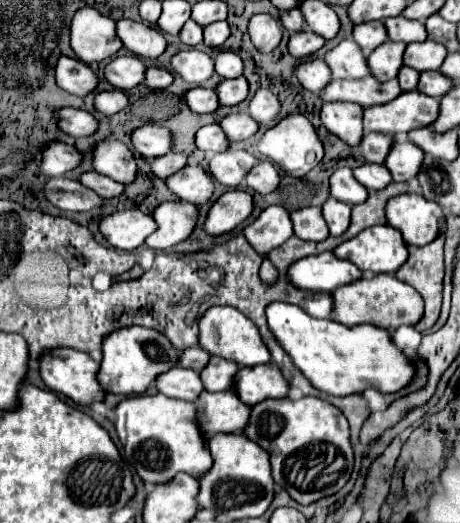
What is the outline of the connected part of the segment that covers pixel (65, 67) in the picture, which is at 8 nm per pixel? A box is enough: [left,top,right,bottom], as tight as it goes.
[56,57,98,97]

